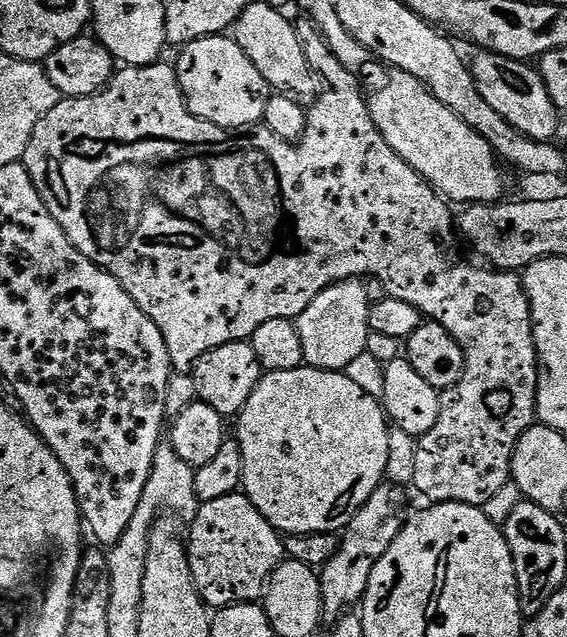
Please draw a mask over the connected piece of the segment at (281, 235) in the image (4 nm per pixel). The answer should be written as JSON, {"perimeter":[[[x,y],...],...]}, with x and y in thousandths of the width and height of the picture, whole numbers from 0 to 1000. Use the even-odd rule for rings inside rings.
{"perimeter":[[[527,25],[519,30],[524,63],[531,69],[531,82],[538,82],[541,97],[566,124],[566,140],[559,152],[547,162],[541,173],[541,199],[533,217],[515,226],[496,220],[489,207],[481,207],[462,195],[441,201],[411,206],[395,198],[376,195],[360,185],[340,182],[323,155],[323,146],[312,126],[312,113],[300,96],[282,94],[261,104],[217,104],[205,108],[194,129],[180,141],[141,154],[106,152],[104,162],[58,201],[58,214],[51,220],[51,232],[44,232],[39,245],[41,262],[51,270],[79,327],[108,352],[115,370],[152,402],[164,408],[180,424],[190,424],[235,465],[235,471],[277,509],[291,540],[298,546],[302,573],[310,582],[330,584],[342,576],[370,549],[390,546],[406,537],[432,537],[467,509],[467,502],[522,501],[573,452],[589,443],[612,443],[617,436],[638,438],[640,430],[656,430],[675,441],[674,460],[686,468],[714,471],[714,477],[728,477],[748,501],[776,505],[806,534],[817,549],[820,571],[817,589],[802,606],[780,614],[774,620],[774,645],[771,666],[757,672],[739,686],[732,697],[732,732],[728,739],[728,763],[748,776],[755,790],[818,788],[829,794],[857,796],[864,782],[873,782],[887,769],[887,761],[901,757],[901,717],[915,686],[945,661],[944,611],[951,573],[947,553],[940,540],[940,515],[937,513],[937,485],[929,460],[922,451],[922,438],[914,429],[878,421],[861,421],[857,416],[836,418],[831,411],[802,411],[802,399],[795,391],[806,380],[806,349],[795,342],[797,325],[758,286],[753,286],[727,261],[714,257],[686,226],[679,226],[679,214],[658,195],[654,177],[647,168],[644,148],[633,143],[628,118],[580,75],[580,69],[563,49],[563,39],[552,30]]]}

